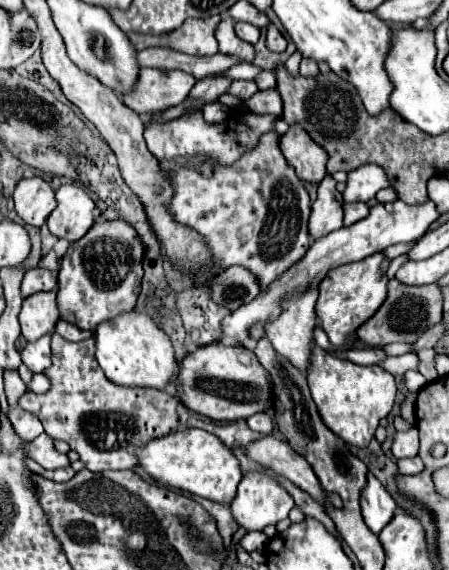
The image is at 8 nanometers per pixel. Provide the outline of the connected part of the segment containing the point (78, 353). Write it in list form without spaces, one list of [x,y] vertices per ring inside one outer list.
[[[52,334],[52,366],[44,372],[50,380],[50,390],[46,394],[34,394],[34,392],[26,392],[22,398],[20,398],[20,406],[34,414],[42,426],[44,426],[44,432],[52,438],[52,440],[64,440],[70,444],[72,450],[76,450],[80,454],[80,460],[86,462],[86,468],[90,468],[92,472],[104,472],[104,470],[132,470],[138,466],[138,458],[136,458],[136,450],[138,448],[144,448],[152,438],[162,438],[162,436],[168,436],[172,432],[178,430],[178,414],[176,414],[176,406],[178,406],[178,400],[174,396],[170,396],[166,390],[144,390],[144,388],[126,388],[126,386],[118,386],[114,382],[110,382],[104,374],[102,374],[102,368],[98,366],[96,358],[94,358],[94,338],[88,338],[88,340],[82,340],[82,342],[68,342],[64,340],[62,336],[58,334]]]

